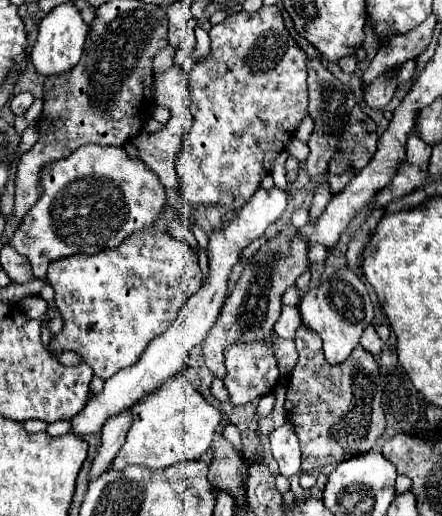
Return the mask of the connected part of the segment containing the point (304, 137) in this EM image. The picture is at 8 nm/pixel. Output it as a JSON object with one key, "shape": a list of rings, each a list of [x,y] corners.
{"shape":[[[306,117],[306,119],[302,121],[302,125],[296,129],[294,137],[296,137],[296,139],[300,139],[300,141],[304,141],[304,143],[308,143],[310,135],[312,135],[312,119],[310,119],[310,117]]]}

